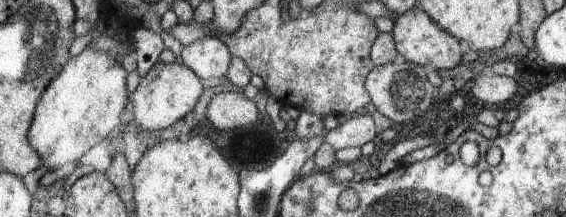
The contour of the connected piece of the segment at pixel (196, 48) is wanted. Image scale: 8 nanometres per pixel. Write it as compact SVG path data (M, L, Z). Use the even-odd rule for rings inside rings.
M216 36L201 37L183 46L181 61L203 79L227 75L233 63L230 48Z

